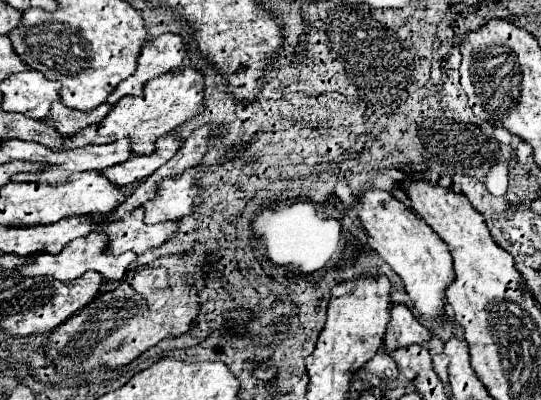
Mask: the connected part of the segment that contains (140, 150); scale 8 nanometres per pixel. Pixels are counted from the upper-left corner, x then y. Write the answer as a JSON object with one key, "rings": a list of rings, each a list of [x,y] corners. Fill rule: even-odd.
{"rings":[[[184,68],[182,72],[168,72],[144,86],[140,96],[122,96],[110,110],[110,114],[98,126],[88,126],[82,134],[68,138],[64,148],[78,148],[86,144],[110,144],[124,136],[132,138],[136,154],[152,154],[156,140],[174,132],[182,122],[198,116],[204,108],[204,74],[196,68]]]}

